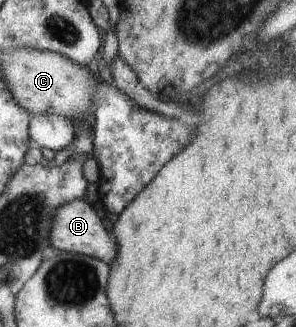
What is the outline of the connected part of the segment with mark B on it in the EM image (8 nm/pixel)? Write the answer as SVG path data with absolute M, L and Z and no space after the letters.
M73 199L61 205L53 217L53 227L49 231L50 247L71 254L89 256L110 263L117 257L117 245L105 230L94 205L82 199Z

